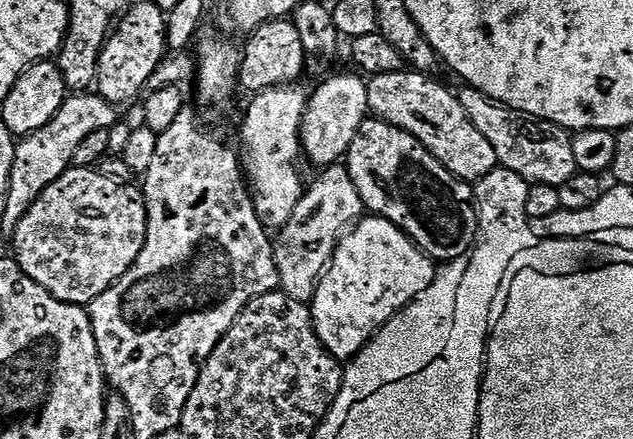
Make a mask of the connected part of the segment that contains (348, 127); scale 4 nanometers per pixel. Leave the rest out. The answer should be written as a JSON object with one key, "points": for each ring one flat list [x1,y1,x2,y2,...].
{"points":[[342,74,328,79,317,88,314,94,311,93,307,101,300,128,301,151,305,158,307,156,316,165,316,168,337,165,349,155,361,133,364,114,369,113,367,81,359,75,353,75]]}

